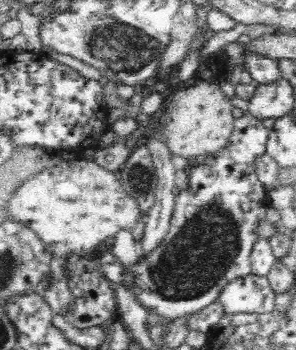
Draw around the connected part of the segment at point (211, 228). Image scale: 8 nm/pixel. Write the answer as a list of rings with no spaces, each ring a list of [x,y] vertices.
[[[246,109],[242,116],[233,121],[234,131],[227,147],[203,160],[195,159],[181,164],[182,190],[174,200],[169,230],[155,244],[155,248],[151,248],[131,265],[120,260],[108,247],[96,254],[100,271],[111,285],[130,290],[137,300],[136,304],[149,310],[152,317],[161,317],[163,321],[170,322],[187,318],[214,303],[225,284],[252,274],[250,254],[253,242],[265,231],[264,216],[271,209],[268,189],[256,175],[253,158],[266,152],[270,129],[263,125],[261,118]]]

